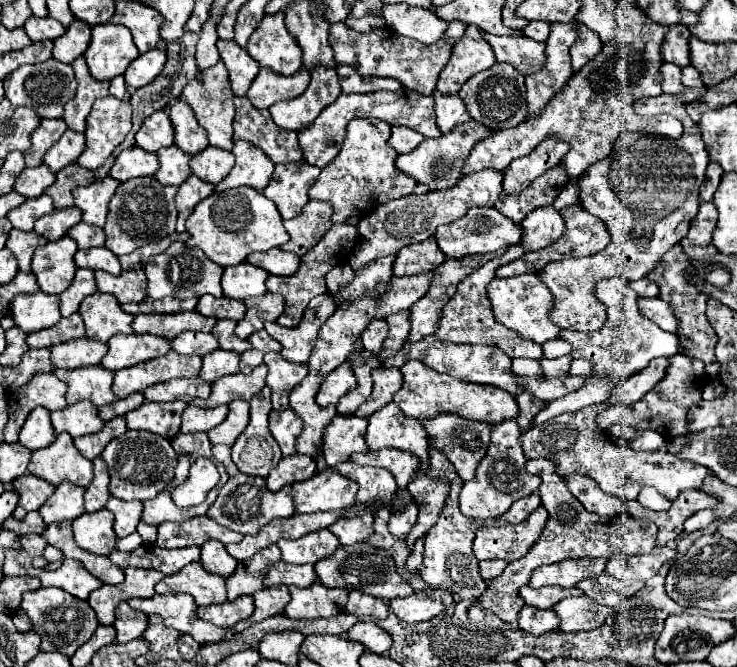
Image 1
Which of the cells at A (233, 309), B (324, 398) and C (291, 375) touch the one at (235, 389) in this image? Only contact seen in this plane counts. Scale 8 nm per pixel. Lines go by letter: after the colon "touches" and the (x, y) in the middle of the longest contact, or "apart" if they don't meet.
A: apart
B: apart
C: touches (267, 372)

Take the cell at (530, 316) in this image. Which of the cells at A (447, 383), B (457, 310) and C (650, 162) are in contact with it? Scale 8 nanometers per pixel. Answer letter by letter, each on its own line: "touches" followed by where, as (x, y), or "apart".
A: apart
B: touches (503, 324)
C: touches (546, 288)

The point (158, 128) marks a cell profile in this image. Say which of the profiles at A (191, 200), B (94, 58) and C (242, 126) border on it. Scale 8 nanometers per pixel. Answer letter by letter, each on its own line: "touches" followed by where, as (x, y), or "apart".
A: apart
B: apart
C: apart

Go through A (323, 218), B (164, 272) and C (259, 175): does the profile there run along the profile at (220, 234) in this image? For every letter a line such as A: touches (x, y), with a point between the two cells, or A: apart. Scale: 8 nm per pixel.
A: touches (287, 233)
B: touches (205, 255)
C: touches (239, 185)

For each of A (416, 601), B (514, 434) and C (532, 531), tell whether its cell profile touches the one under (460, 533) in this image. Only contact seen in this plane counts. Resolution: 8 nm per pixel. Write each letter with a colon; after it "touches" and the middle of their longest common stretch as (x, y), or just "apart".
A: touches (442, 588)
B: touches (487, 518)
C: touches (499, 526)

